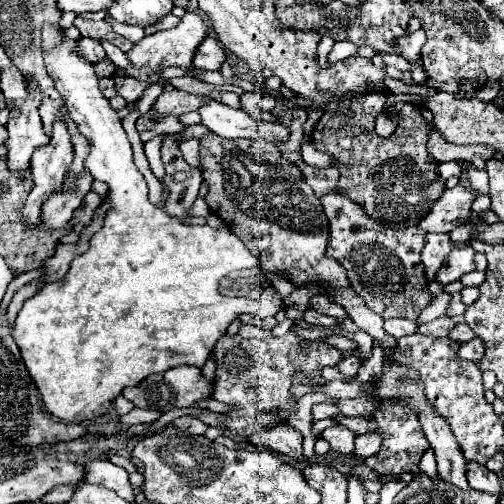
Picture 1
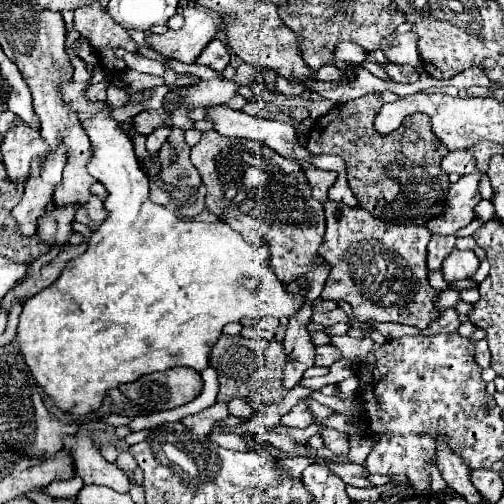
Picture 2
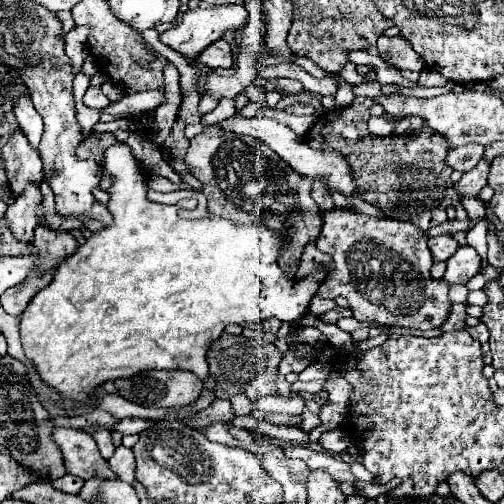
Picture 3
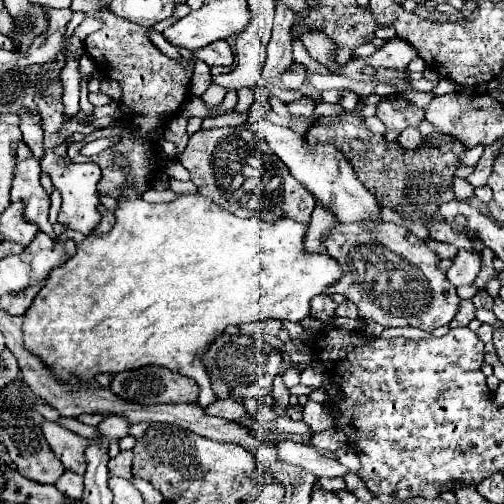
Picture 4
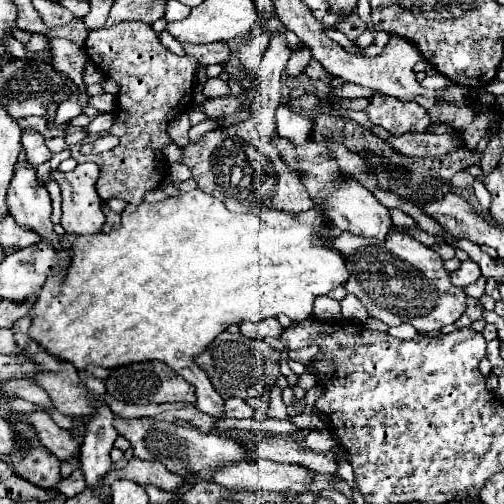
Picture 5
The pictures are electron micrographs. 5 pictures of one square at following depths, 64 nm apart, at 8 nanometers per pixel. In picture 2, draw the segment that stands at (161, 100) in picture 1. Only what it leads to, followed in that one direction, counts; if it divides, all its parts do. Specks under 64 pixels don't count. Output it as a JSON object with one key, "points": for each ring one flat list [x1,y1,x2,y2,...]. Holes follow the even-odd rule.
{"points":[[212,78,212,80,202,80,192,88,180,88,178,94,166,94,164,104,178,100,180,104,190,104,192,108,198,106,216,106,216,104,226,104,230,98,238,94,238,88,242,84,224,80,224,78]]}

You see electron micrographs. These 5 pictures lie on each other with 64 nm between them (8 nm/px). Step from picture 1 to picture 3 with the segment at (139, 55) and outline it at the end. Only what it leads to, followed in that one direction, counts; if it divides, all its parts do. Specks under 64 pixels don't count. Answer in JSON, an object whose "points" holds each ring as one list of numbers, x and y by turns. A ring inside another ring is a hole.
{"points":[[222,4,222,6,200,6,198,10,188,10,184,16,182,16,182,22,172,26,170,30,162,32,160,34,160,40,178,50,180,54,184,54,186,58,196,58,206,46,210,46,212,42,220,40,226,32,230,30,240,30,248,20,248,14,246,14,246,8,244,4]]}

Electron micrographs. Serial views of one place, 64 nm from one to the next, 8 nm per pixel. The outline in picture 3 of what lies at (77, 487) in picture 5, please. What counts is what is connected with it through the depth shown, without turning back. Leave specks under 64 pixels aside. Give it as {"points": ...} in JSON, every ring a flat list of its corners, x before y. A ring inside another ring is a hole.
{"points":[[66,474,66,476,62,476,60,480,54,480,52,486,54,486,56,490,60,490,60,492,66,492,66,494,78,494,80,488,84,486,84,480,82,480,82,478,76,478,76,476,72,476,72,474]]}

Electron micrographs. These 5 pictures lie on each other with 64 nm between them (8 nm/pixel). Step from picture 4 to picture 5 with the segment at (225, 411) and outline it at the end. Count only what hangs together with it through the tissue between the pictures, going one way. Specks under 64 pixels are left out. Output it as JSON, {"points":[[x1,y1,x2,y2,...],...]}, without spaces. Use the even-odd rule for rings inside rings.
{"points":[[228,398,224,402,224,410,228,418,254,418,254,408,242,398]]}

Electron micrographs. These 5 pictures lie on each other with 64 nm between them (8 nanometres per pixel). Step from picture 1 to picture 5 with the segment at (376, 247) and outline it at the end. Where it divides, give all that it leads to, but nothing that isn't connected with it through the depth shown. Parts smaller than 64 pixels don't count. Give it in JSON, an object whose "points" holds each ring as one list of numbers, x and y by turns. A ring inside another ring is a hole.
{"points":[[392,230,386,242,376,242,350,232,338,232,332,246,346,258,350,270,346,290,362,300,372,318,388,326,412,324,416,330,432,332,454,324,464,314,468,296,462,288,452,284,440,254,408,234]]}

